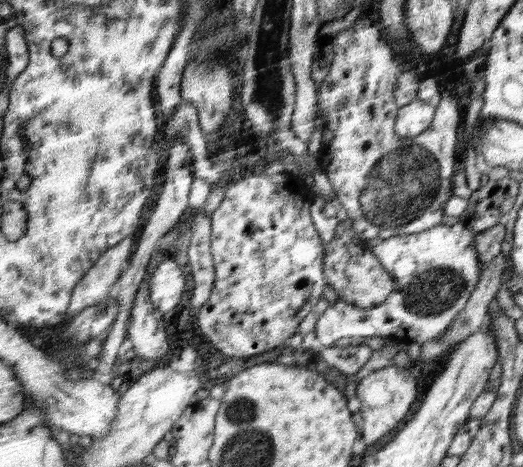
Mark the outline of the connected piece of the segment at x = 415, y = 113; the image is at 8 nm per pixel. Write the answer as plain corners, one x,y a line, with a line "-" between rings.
415,99
399,109
395,129
404,138
412,138
423,134
429,127
429,123
433,123
436,113
435,105

